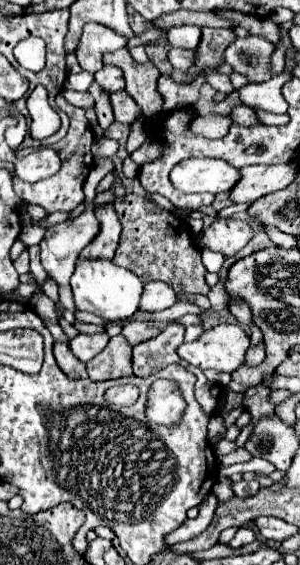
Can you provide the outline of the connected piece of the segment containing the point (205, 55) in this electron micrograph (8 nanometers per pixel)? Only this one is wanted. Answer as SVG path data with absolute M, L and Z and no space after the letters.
M202 27L202 39L200 39L198 49L196 49L196 61L186 73L196 75L198 71L204 71L210 65L220 65L222 63L222 53L234 41L234 37L236 35L234 35L232 29Z

